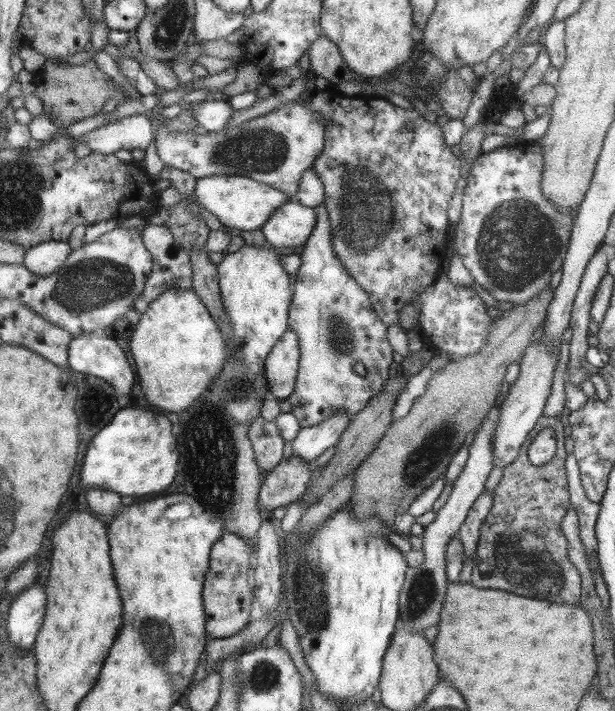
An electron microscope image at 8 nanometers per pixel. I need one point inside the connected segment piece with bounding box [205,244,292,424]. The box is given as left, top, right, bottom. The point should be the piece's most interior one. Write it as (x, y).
(254, 288)

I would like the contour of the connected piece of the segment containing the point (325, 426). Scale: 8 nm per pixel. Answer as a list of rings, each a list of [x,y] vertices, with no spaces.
[[[335,414],[312,427],[300,428],[291,441],[292,456],[305,459],[310,464],[324,450],[337,444],[350,419],[347,414]]]

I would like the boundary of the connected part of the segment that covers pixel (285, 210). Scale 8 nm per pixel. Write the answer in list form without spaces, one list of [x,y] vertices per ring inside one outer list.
[[[287,200],[264,222],[260,231],[272,247],[291,247],[297,251],[311,236],[315,225],[316,214],[311,207]]]

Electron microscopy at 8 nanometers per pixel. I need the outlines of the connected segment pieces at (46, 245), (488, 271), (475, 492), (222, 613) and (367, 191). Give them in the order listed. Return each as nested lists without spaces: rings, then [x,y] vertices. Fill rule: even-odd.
[[[42,242],[28,251],[24,265],[33,274],[47,278],[57,272],[71,251],[66,242]]]
[[[537,144],[523,151],[512,145],[496,147],[488,153],[481,152],[470,162],[467,178],[461,186],[462,207],[460,221],[454,225],[454,250],[474,282],[496,301],[524,304],[547,288],[551,274],[561,268],[575,212],[562,213],[544,197],[540,189],[543,165],[542,148]]]
[[[494,407],[489,410],[488,417],[474,432],[471,444],[468,446],[468,457],[463,471],[453,481],[450,495],[445,503],[436,512],[436,517],[423,527],[421,534],[421,550],[424,556],[423,562],[415,568],[409,567],[404,574],[404,584],[400,592],[400,618],[398,627],[411,632],[422,632],[430,626],[436,626],[439,622],[441,602],[445,598],[446,560],[445,551],[450,538],[456,537],[457,531],[469,512],[469,507],[475,499],[484,491],[487,476],[493,469],[492,463],[492,436],[499,418],[499,409]]]
[[[229,531],[221,533],[220,540],[212,546],[210,564],[204,578],[203,601],[204,614],[207,617],[205,629],[213,639],[227,638],[240,632],[251,620],[253,603],[250,581],[251,556],[248,543]]]
[[[329,86],[327,89],[314,90],[309,100],[302,102],[312,111],[322,114],[324,118],[325,133],[323,133],[323,150],[322,153],[313,161],[311,168],[320,176],[321,182],[324,184],[324,200],[328,208],[328,218],[332,230],[332,246],[336,257],[352,275],[361,290],[368,294],[371,299],[372,306],[379,315],[385,325],[398,324],[397,310],[403,308],[407,302],[421,290],[424,286],[429,286],[435,282],[441,263],[446,259],[445,250],[447,250],[447,216],[445,216],[445,208],[447,202],[455,190],[455,180],[459,178],[459,160],[458,156],[453,156],[449,145],[441,136],[439,125],[425,122],[421,118],[421,114],[413,108],[403,109],[383,100],[371,100],[371,96],[357,94],[356,96],[342,95],[335,86]],[[405,122],[411,122],[413,128],[405,127]]]

